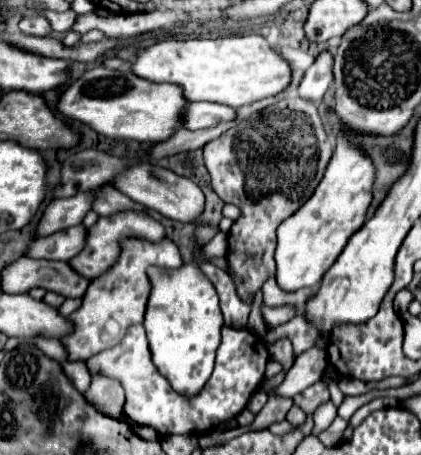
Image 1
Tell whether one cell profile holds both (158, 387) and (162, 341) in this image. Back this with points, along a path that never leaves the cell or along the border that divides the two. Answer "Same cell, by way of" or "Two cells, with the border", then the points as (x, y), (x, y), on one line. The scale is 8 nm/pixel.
Two cells, with the border (143, 324), (154, 366), (170, 383), (170, 386), (185, 399), (195, 399), (202, 391), (202, 388), (205, 388), (215, 368), (216, 352)

